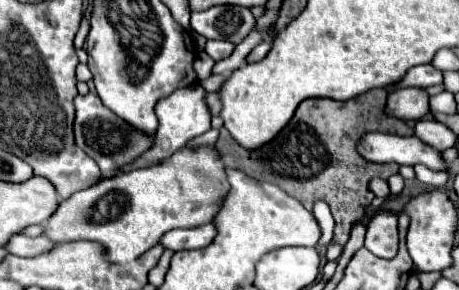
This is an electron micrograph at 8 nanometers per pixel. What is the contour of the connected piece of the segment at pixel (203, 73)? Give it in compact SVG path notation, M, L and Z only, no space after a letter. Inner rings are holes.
M200 52L200 54L196 56L196 62L194 62L194 70L196 70L196 74L198 74L198 80L208 78L208 76L212 74L214 64L216 64L216 62L214 62L206 52Z

